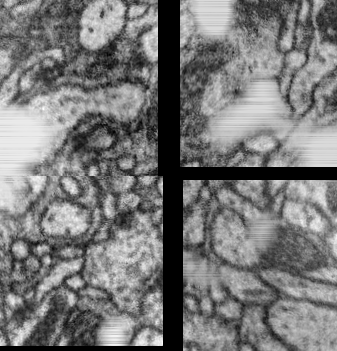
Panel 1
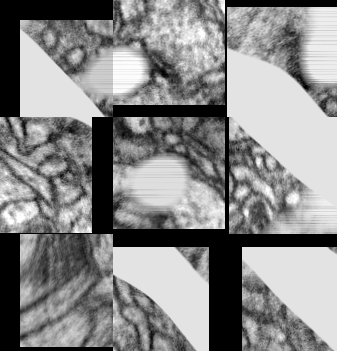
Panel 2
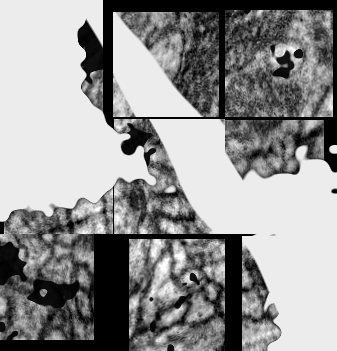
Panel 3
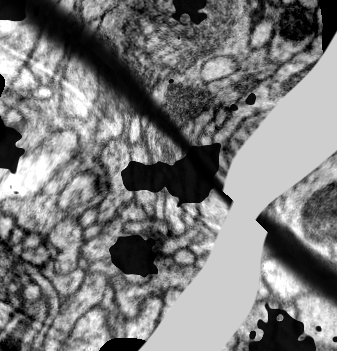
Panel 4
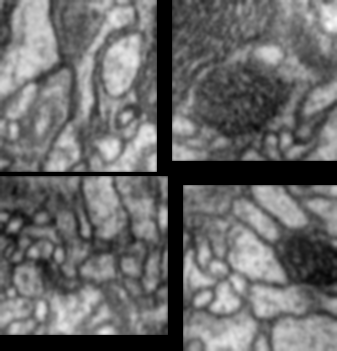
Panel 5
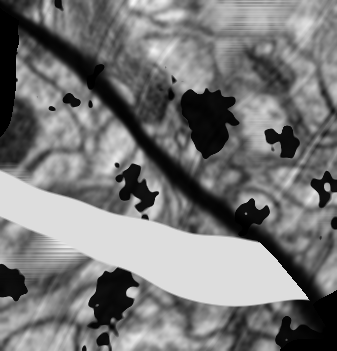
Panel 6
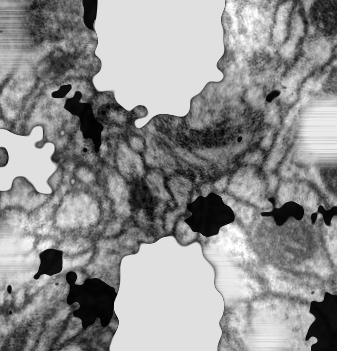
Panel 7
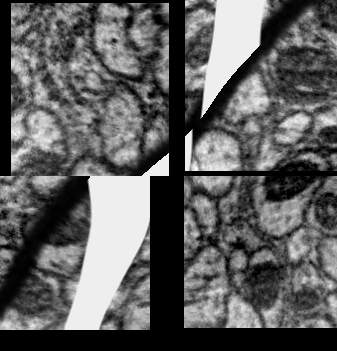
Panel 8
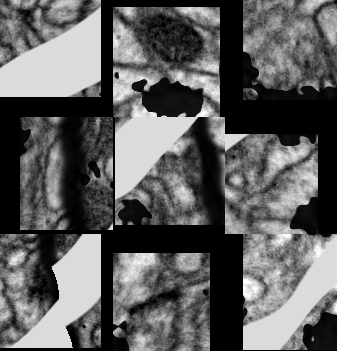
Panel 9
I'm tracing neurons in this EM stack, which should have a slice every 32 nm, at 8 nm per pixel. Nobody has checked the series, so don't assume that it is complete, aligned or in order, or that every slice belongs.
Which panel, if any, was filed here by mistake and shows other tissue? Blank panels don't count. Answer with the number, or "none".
8

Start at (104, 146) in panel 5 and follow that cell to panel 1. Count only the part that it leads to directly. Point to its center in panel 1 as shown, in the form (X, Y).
(124, 177)

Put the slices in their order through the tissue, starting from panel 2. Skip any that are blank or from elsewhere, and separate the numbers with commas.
2, 1, 7, 6, 4, 9, 3, 5

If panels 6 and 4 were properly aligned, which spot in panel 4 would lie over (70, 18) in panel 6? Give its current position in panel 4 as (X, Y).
(228, 35)

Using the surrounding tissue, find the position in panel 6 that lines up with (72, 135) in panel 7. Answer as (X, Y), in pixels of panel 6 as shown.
(242, 142)

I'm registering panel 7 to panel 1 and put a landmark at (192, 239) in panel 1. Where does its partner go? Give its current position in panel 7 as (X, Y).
(185, 237)

